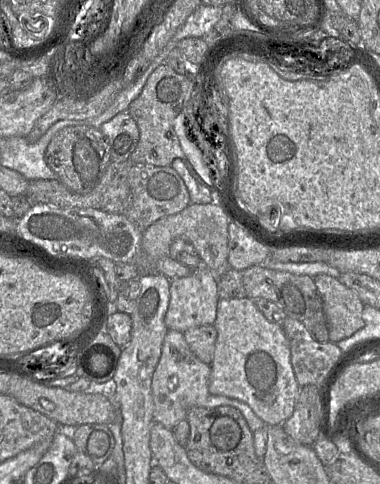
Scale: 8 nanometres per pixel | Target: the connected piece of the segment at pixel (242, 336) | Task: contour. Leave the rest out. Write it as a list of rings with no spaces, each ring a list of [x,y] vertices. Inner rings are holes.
[[[249,297],[219,298],[214,322],[217,330],[214,358],[210,364],[209,392],[240,400],[266,425],[282,425],[292,414],[300,391],[291,364],[289,340],[281,325],[270,322]]]

